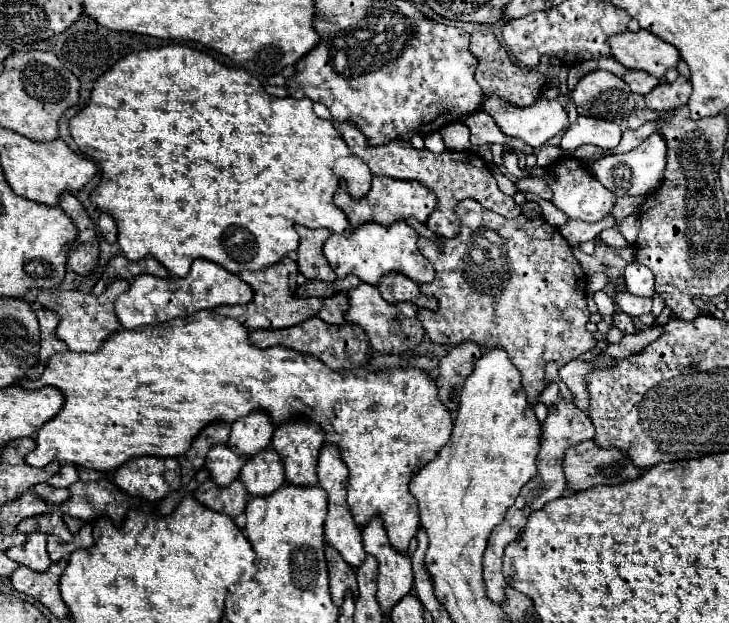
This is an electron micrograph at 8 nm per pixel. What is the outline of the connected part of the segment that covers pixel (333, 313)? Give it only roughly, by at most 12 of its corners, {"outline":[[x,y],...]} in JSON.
{"outline":[[347,295],[325,297],[317,317],[339,325],[347,309]]}

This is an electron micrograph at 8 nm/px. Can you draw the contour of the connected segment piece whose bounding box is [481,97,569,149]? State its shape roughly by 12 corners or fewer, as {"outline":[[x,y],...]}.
{"outline":[[559,101],[481,103],[503,133],[535,149],[569,125]]}

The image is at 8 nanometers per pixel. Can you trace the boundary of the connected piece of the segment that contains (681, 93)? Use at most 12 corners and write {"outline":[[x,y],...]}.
{"outline":[[685,77],[661,83],[645,95],[651,111],[687,105],[691,83]]}

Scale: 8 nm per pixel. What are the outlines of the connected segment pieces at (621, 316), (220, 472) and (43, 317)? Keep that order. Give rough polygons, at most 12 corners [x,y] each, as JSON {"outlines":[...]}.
{"outlines":[[[623,311],[613,315],[613,325],[623,335],[635,335],[637,327]],[[229,445],[209,449],[205,467],[219,485],[239,477],[247,457]],[[39,309],[37,319],[43,339],[55,337],[59,315]]]}

